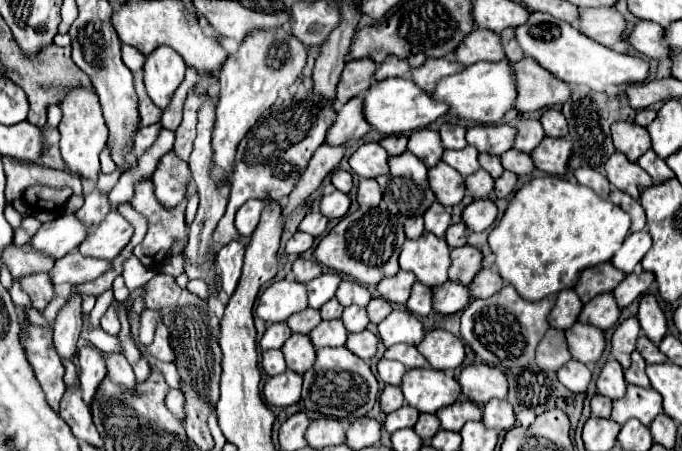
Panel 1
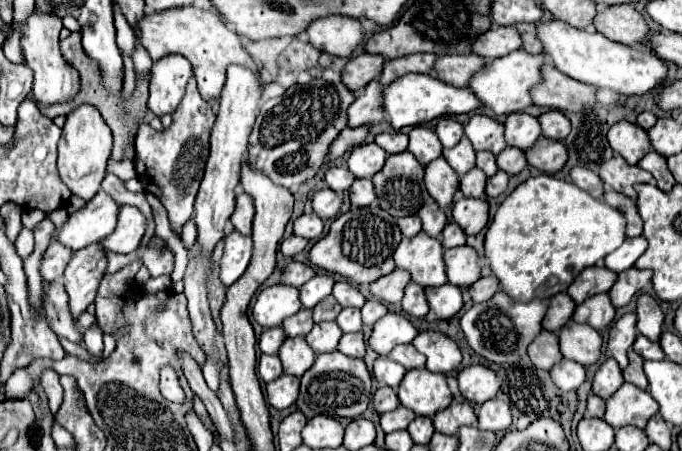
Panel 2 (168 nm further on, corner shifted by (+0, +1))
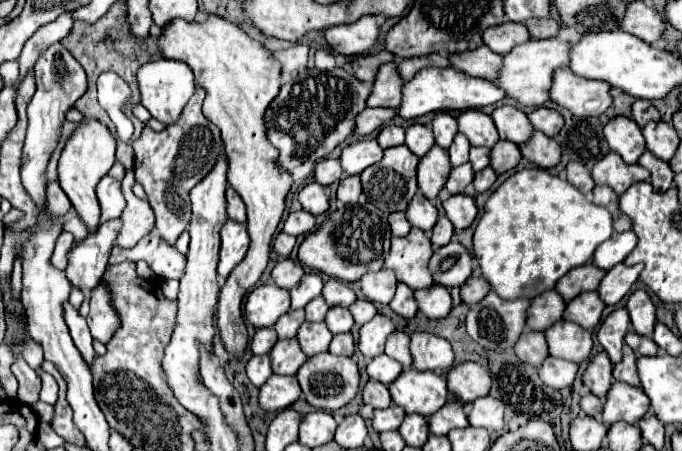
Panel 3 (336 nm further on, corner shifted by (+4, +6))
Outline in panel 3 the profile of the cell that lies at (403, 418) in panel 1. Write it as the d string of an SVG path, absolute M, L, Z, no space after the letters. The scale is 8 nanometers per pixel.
M391 404L389 408L375 410L375 416L373 416L373 428L375 428L377 432L397 430L397 428L401 426L403 418L405 418L405 410L401 410L401 406Z

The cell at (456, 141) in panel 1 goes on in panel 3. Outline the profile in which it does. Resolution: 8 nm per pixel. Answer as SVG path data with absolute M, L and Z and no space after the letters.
M437 112L431 128L435 134L435 144L441 148L449 148L457 134L457 120L447 112Z

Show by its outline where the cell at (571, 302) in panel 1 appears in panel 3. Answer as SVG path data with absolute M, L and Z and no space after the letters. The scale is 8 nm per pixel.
M549 290L537 298L533 298L531 308L527 310L527 328L545 332L549 326L559 322L565 312L565 300L557 290Z

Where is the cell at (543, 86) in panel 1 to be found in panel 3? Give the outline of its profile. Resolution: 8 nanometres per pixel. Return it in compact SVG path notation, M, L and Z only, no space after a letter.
M557 68L553 74L549 98L575 116L599 116L613 102L609 88L611 86L607 82L587 80L573 74L569 68Z

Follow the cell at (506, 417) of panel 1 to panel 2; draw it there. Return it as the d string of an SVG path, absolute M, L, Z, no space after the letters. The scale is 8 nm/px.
M489 399L487 403L483 403L477 411L479 417L479 429L487 429L487 431L505 431L511 425L511 409L505 401L501 399Z

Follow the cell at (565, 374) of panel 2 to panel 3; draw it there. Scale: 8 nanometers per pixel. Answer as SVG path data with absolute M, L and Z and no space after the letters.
M553 356L545 358L545 362L539 368L539 378L555 390L571 386L575 376L577 376L577 364L575 362L553 358Z

